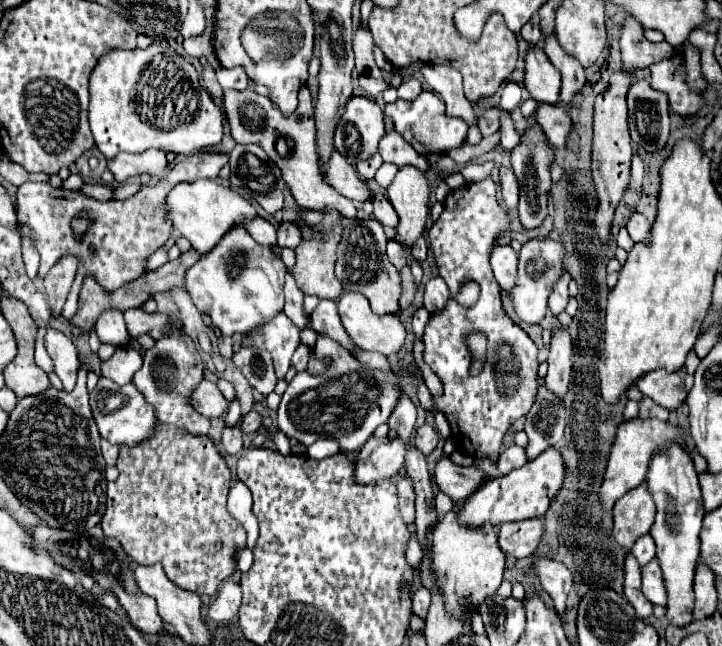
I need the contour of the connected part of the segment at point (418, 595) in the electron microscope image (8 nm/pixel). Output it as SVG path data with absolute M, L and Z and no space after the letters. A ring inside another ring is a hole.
M419 587L411 593L411 609L415 615L419 615L421 619L427 617L427 611L429 611L429 605L431 605L431 593L425 589L425 587Z

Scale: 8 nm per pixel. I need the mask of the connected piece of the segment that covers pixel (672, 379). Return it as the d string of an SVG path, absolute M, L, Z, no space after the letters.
M649 371L647 375L643 375L643 379L637 379L637 387L643 395L651 397L657 405L673 411L677 409L685 397L687 391L683 387L683 379L679 377L679 373L669 373L669 371Z

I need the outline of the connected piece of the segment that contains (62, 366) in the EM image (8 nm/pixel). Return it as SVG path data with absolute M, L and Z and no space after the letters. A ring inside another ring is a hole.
M47 327L45 333L45 349L55 365L55 375L61 379L63 389L71 391L75 387L77 379L77 367L79 367L79 351L75 343L61 333L55 327Z

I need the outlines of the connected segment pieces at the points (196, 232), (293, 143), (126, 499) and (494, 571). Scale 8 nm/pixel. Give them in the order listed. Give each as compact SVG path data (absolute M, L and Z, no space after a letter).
M199 179L193 183L179 183L167 197L167 221L175 231L181 233L181 237L189 239L191 247L201 255L209 253L233 225L245 223L245 219L251 217L255 217L253 205L217 181Z
M307 87L299 91L299 105L291 115L283 115L269 101L269 97L259 95L253 89L245 89L245 91L225 89L225 115L231 125L231 135L237 143L255 143L277 163L299 207L315 209L315 211L331 207L331 209L337 209L347 219L355 219L357 209L353 201L339 195L331 185L327 185L321 179L317 147L315 147L313 101L311 101L311 93Z
M157 423L151 439L135 445L121 447L117 459L119 477L107 487L107 511L101 519L103 533L115 537L125 553L139 565L161 563L169 579L187 591L197 595L213 595L221 581L225 581L237 569L237 553L245 549L245 531L227 513L229 493L229 469L213 445L209 435L191 435L179 427Z
M449 511L435 527L433 533L433 559L431 559L431 569L433 575L439 583L439 587L443 587L443 599L447 603L447 609L451 609L451 615L467 615L467 623L471 623L471 613L473 607L479 607L479 603L485 603L487 597L491 597L497 587L503 581L503 573L505 573L505 555L501 551L501 547L497 545L497 527L493 525L483 525L477 531L471 529L463 529L457 525L455 521L455 511Z

